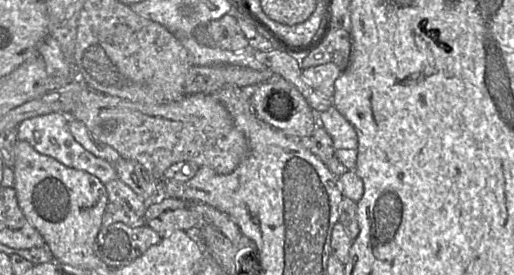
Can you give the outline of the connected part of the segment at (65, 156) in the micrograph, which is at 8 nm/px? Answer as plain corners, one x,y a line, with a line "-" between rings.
50,113
23,120
16,127
17,140
28,142
40,154
52,157
61,164
78,170
83,170
97,177
104,185
118,178
112,164
96,157
75,141
69,131
69,117
62,113

